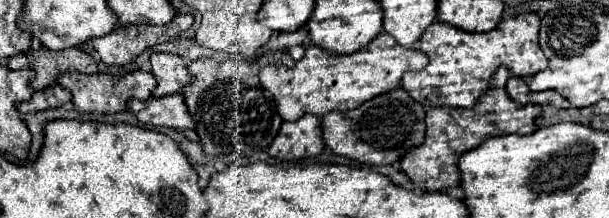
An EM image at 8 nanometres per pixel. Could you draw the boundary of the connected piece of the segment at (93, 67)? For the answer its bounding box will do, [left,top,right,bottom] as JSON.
[30,47,98,91]

